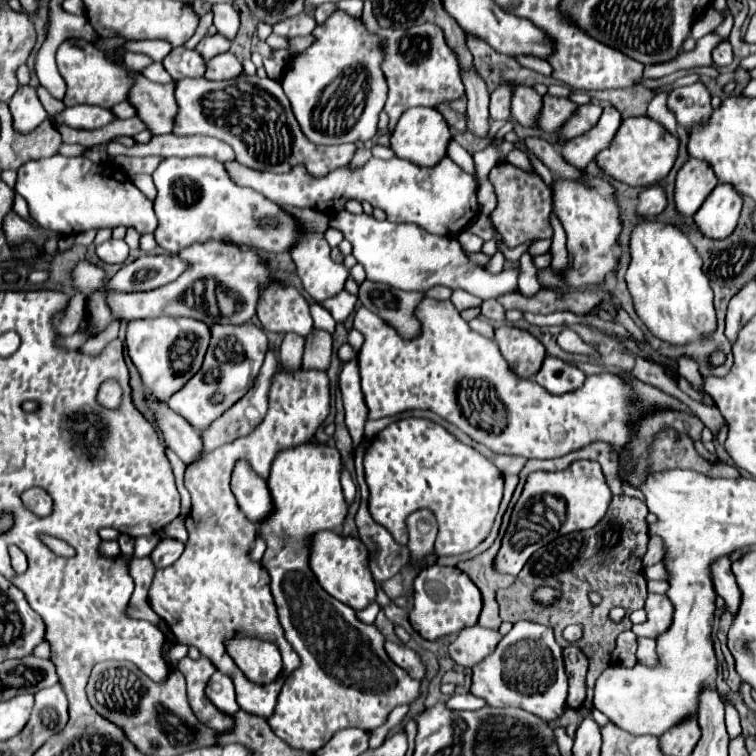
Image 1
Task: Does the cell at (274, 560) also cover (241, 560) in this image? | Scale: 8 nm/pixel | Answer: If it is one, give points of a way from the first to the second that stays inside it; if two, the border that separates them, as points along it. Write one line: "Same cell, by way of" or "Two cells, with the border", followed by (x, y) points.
Two cells, with the border (262, 560), (263, 566), (269, 571), (269, 576), (271, 577), (271, 594), (276, 604), (279, 622), (287, 639)

